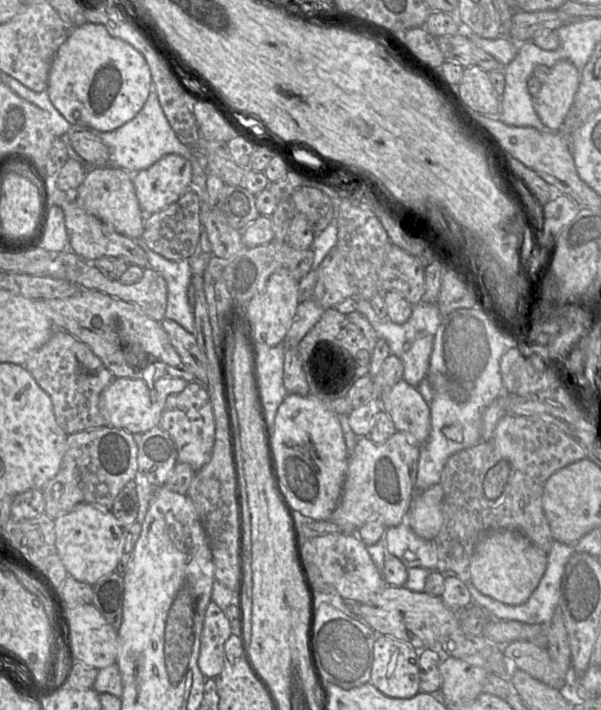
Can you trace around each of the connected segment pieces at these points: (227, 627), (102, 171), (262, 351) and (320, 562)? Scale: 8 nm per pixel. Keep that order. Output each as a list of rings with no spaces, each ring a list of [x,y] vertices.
[[[210,601],[201,633],[198,667],[206,679],[214,679],[221,673],[224,660],[224,644],[232,634],[231,624],[224,611]]]
[[[112,166],[88,169],[83,183],[76,191],[76,202],[86,212],[111,226],[116,232],[132,239],[141,238],[146,214],[142,211],[136,197],[133,174]]]
[[[258,343],[258,373],[267,421],[273,431],[274,420],[279,406],[287,396],[284,385],[284,344],[268,346]]]
[[[337,532],[318,535],[301,541],[306,563],[313,563],[326,583],[347,601],[364,603],[374,597],[386,584],[372,561],[367,546],[357,533]]]

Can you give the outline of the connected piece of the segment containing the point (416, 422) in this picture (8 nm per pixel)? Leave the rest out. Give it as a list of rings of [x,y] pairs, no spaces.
[[[404,379],[379,393],[381,411],[384,410],[393,421],[396,431],[410,433],[419,445],[426,442],[431,429],[430,406],[422,395]]]

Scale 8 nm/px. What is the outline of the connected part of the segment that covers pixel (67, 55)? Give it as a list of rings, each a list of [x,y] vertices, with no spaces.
[[[104,25],[74,27],[54,55],[46,89],[58,112],[73,126],[110,132],[132,120],[152,90],[149,66],[130,44],[109,35]]]

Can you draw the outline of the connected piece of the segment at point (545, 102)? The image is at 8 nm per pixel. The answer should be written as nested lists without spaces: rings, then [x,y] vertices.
[[[569,60],[550,68],[547,80],[533,97],[534,109],[551,131],[559,131],[571,109],[581,81],[581,73]]]

